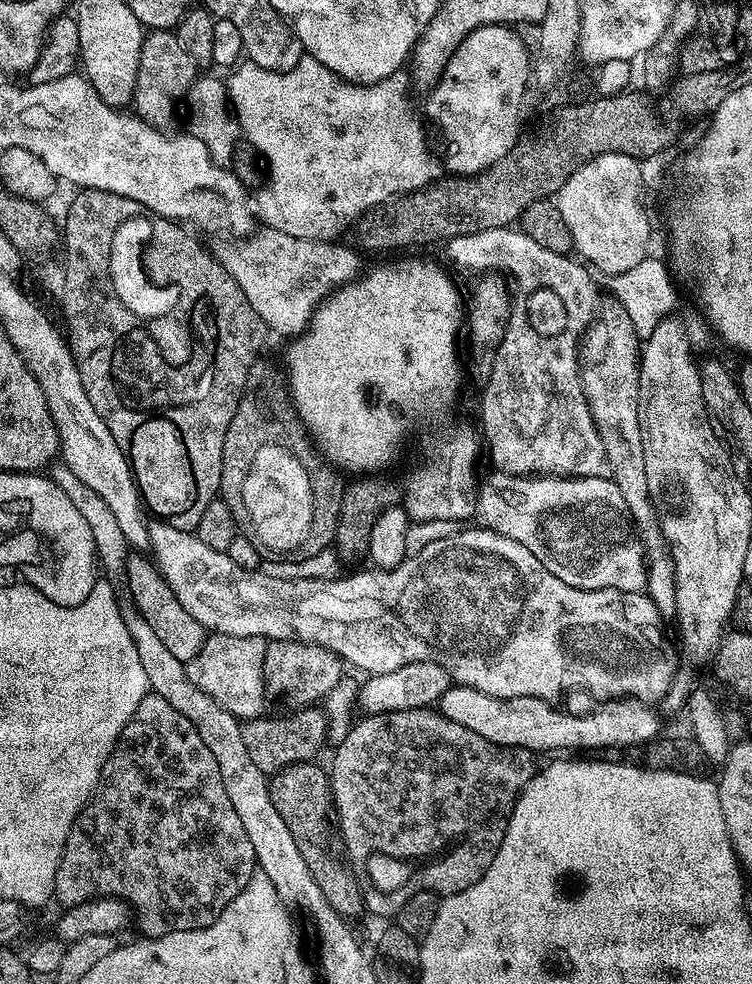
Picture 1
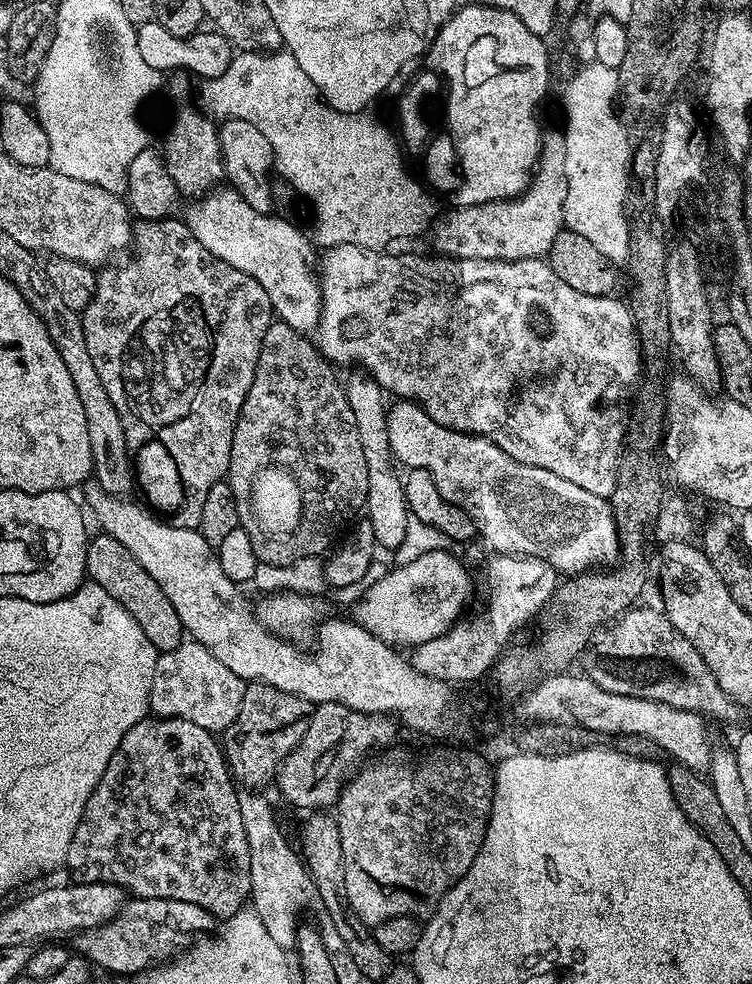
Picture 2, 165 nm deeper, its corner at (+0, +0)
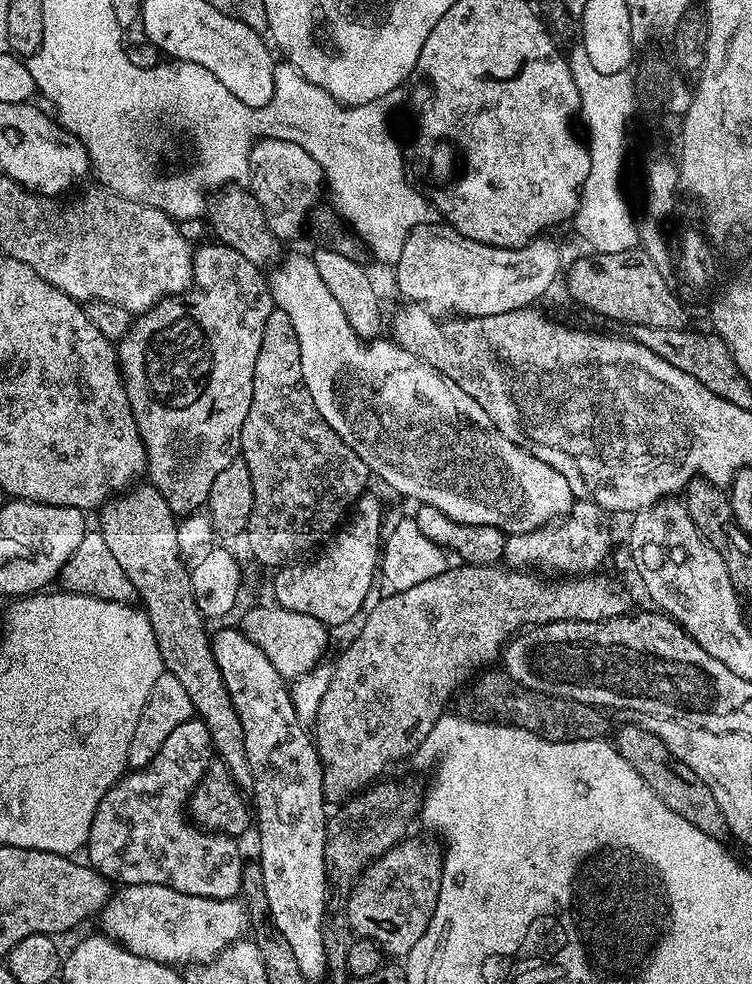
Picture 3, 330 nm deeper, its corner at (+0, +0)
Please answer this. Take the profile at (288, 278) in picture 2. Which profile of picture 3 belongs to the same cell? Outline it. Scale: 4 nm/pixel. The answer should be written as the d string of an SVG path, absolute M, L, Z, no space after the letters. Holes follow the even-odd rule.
M285 255L271 269L268 276L268 288L272 292L273 305L286 310L286 314L290 314L290 323L294 326L296 341L302 350L302 378L306 382L306 390L310 390L310 398L314 398L314 406L318 406L318 414L322 414L322 418L330 426L333 436L340 437L342 443L348 447L349 453L355 454L358 458L362 458L362 462L366 462L369 473L375 479L377 476L378 479L385 480L394 491L409 496L410 499L416 500L415 502L437 507L442 514L446 514L446 518L450 518L454 522L494 526L505 534L529 532L544 524L551 524L557 518L563 518L571 513L574 497L570 490L570 482L566 482L566 478L562 474L558 474L558 470L546 466L546 462L542 462L542 458L534 458L534 454L530 454L522 446L510 442L510 438L506 438L506 434L502 434L502 430L498 430L498 426L494 426L490 414L486 414L486 410L482 410L482 406L478 406L478 402L474 402L474 398L470 398L470 394L466 394L466 390L462 390L462 386L450 382L450 378L446 378L438 370L434 370L434 366L422 362L422 358L410 354L405 348L400 348L391 339L377 338L371 342L361 340L360 336L354 332L354 326L350 326L350 322L346 322L346 314L342 310L342 306L338 306L338 301L335 300L334 294L330 294L326 282L322 282L322 274L318 274L318 266L314 266L311 255Z

